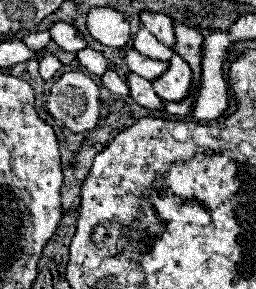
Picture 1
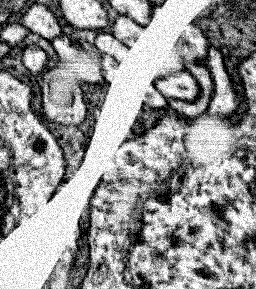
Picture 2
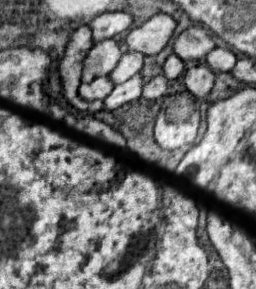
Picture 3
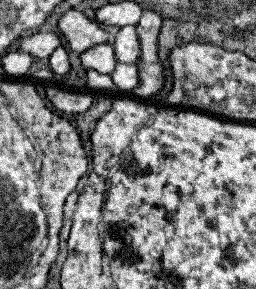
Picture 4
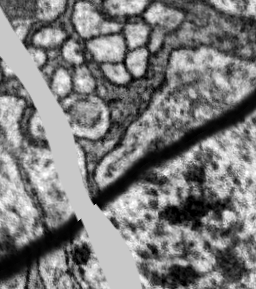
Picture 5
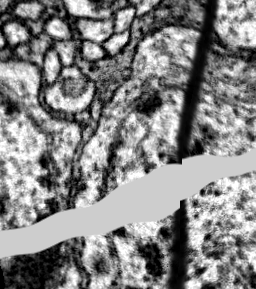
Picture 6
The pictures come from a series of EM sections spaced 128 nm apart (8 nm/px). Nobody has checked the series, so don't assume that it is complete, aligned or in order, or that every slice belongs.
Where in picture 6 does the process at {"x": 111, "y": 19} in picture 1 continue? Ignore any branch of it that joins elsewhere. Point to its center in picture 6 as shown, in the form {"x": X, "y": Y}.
{"x": 80, "y": 5}

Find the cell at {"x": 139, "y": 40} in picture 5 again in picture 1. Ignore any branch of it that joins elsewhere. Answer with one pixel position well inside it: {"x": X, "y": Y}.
{"x": 145, "y": 43}

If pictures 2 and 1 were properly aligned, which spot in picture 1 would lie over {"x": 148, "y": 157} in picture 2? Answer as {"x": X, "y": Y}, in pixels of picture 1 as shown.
{"x": 128, "y": 146}

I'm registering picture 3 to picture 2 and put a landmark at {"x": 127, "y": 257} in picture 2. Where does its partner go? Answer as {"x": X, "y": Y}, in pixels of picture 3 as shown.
{"x": 147, "y": 232}

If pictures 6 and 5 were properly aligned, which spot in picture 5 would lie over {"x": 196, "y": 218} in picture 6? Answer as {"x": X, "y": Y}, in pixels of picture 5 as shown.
{"x": 217, "y": 185}

